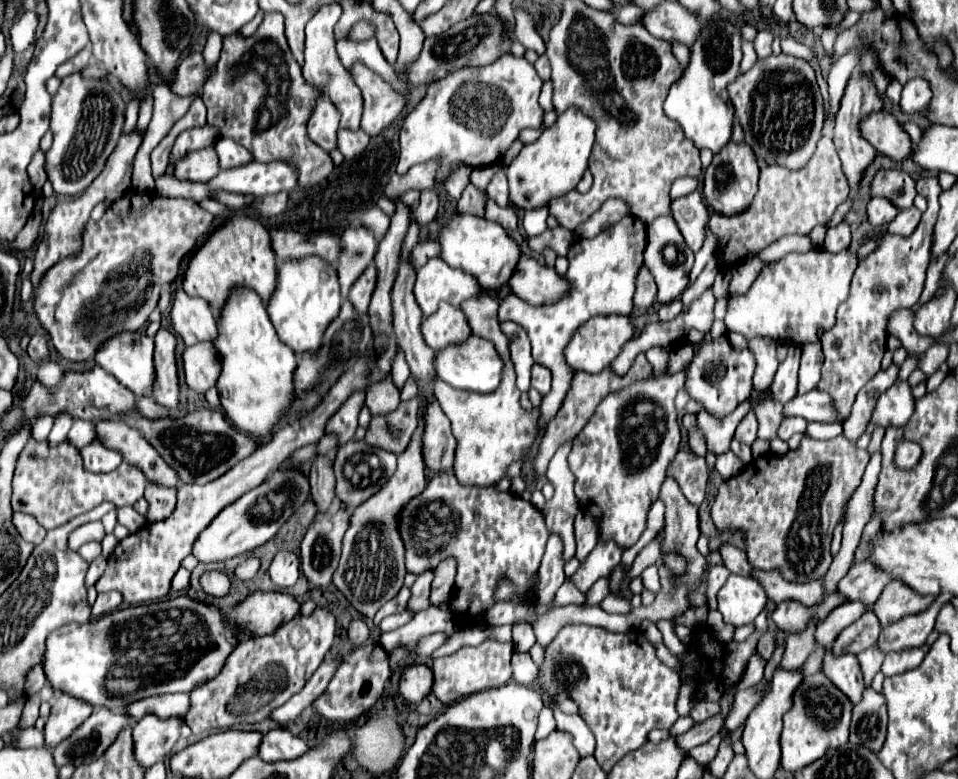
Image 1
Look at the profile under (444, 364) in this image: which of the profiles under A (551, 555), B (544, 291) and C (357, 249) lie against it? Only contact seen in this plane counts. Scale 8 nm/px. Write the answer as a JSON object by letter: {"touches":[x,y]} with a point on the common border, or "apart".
{"A":"apart","B":"apart","C":"apart"}

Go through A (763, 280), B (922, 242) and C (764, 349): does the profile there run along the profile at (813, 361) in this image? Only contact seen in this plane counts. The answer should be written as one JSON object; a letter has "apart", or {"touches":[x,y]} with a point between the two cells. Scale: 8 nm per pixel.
{"A":{"touches":[810,342]},"B":{"touches":[822,363]},"C":"apart"}

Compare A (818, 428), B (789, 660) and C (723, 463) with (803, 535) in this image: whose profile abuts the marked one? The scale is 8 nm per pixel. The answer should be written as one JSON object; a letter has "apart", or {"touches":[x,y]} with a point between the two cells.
{"A":{"touches":[821,440]},"B":"apart","C":{"touches":[735,475]}}

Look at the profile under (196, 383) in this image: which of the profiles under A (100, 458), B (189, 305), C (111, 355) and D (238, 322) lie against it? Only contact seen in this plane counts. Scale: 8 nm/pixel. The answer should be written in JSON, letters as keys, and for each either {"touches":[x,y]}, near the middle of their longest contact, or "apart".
{"A":"apart","B":{"touches":[198,342]},"C":"apart","D":{"touches":[219,361]}}

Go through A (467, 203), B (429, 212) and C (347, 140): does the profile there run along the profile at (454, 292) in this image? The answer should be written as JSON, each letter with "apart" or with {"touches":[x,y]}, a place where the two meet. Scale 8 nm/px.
{"A":"apart","B":"apart","C":"apart"}

